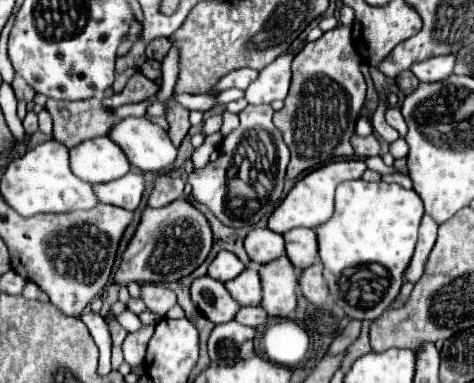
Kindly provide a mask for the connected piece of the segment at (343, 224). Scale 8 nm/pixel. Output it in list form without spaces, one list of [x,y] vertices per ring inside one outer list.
[[[361,178],[339,184],[335,214],[315,228],[315,234],[329,292],[349,318],[377,320],[397,298],[403,272],[417,244],[421,218],[423,202],[415,190],[387,182],[365,182]]]

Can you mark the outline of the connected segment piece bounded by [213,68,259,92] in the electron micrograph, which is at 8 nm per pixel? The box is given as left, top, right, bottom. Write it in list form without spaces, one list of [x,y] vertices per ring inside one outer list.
[[[241,68],[241,70],[235,70],[235,72],[229,72],[225,78],[219,80],[219,84],[213,88],[215,92],[221,92],[221,90],[227,90],[227,88],[241,88],[245,90],[255,78],[259,76],[257,70],[251,70],[251,68]]]

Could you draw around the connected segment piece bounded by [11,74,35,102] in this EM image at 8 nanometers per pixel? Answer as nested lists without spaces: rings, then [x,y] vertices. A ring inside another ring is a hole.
[[[15,74],[15,78],[13,78],[13,82],[11,82],[11,86],[13,86],[13,90],[15,90],[15,96],[17,98],[23,98],[25,102],[31,102],[33,100],[33,96],[35,96],[35,90],[19,76],[19,74]]]

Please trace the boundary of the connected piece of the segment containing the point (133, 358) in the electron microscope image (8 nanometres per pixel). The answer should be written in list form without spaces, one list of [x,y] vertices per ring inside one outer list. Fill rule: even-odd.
[[[143,325],[141,330],[137,330],[135,334],[127,334],[125,342],[123,342],[123,354],[125,354],[125,362],[131,366],[141,366],[143,358],[145,358],[145,350],[147,344],[155,332],[155,325]]]

